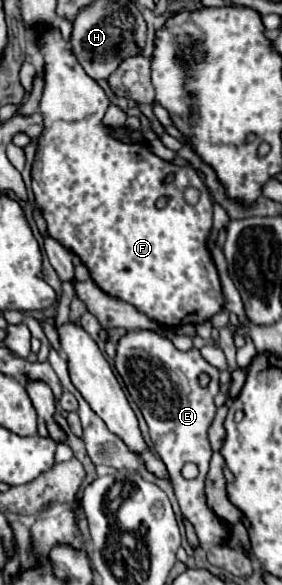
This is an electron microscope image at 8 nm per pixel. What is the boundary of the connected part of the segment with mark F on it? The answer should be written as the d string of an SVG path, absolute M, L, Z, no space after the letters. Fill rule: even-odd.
M33 25L33 45L43 55L43 97L39 111L45 119L45 129L39 135L37 153L33 161L33 193L35 203L41 207L47 219L49 235L69 247L89 267L93 281L101 291L133 303L141 313L151 319L181 327L185 323L201 323L211 319L223 307L223 293L219 273L207 251L207 237L213 223L213 205L207 187L191 167L171 165L149 151L147 143L125 145L109 135L109 129L101 125L101 117L109 107L105 91L85 75L69 43L61 37L61 31L53 25ZM167 173L175 175L173 183L163 183ZM187 187L199 189L201 197L195 205L183 199ZM159 197L167 197L163 209L155 207Z

